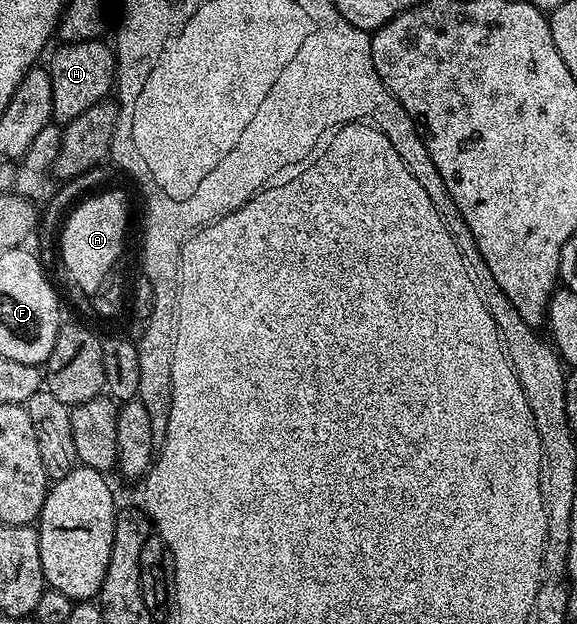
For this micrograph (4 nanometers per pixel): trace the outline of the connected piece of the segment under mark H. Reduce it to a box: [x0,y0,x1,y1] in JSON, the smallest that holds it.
[48,39,116,126]

